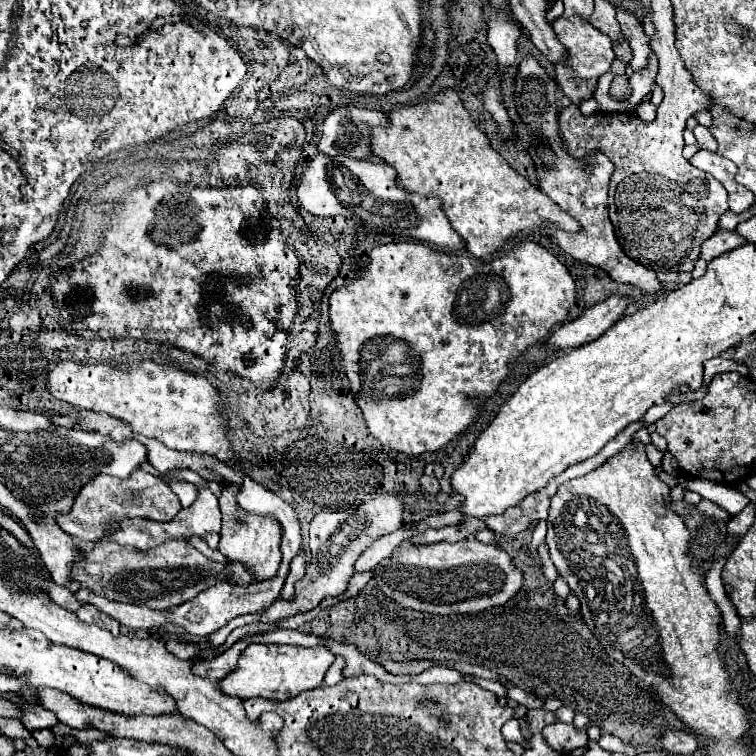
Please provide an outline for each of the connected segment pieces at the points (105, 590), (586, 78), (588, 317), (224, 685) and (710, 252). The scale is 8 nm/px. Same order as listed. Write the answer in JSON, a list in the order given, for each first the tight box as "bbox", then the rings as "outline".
[{"bbox":[73,540,255,610],"outline":[[[101,540],[91,550],[83,550],[83,558],[73,566],[73,576],[83,584],[83,588],[91,588],[93,592],[117,602],[145,604],[151,610],[175,608],[211,588],[217,580],[233,582],[237,586],[249,586],[255,582],[247,566],[239,566],[239,562],[227,562],[221,566],[219,562],[205,558],[185,540],[171,540],[147,552],[121,546],[113,540]]]},{"bbox":[553,16,615,106],"outline":[[[571,16],[571,18],[557,18],[553,24],[553,30],[557,34],[557,38],[561,40],[561,44],[567,48],[567,58],[563,64],[555,66],[557,72],[557,84],[563,90],[563,94],[575,104],[579,106],[583,100],[589,100],[595,92],[597,80],[609,72],[611,62],[615,58],[613,52],[613,42],[609,40],[609,36],[605,36],[603,32],[599,32],[597,28],[593,28],[589,22],[585,22],[581,16]]]},{"bbox":[547,296,629,350],"outline":[[[611,296],[609,300],[599,302],[593,308],[587,308],[577,320],[559,326],[551,334],[547,344],[551,348],[559,348],[559,350],[571,350],[571,348],[589,344],[589,342],[597,340],[599,336],[603,336],[605,330],[613,326],[621,318],[621,314],[627,306],[629,306],[627,298]]]},{"bbox":[219,644,335,700],"outline":[[[249,644],[239,660],[237,668],[219,682],[221,694],[237,698],[267,698],[267,700],[291,700],[303,690],[313,690],[323,684],[325,672],[335,662],[335,654],[325,646],[287,646],[287,644]]]},{"bbox":[699,232,745,262],"outline":[[[717,232],[707,242],[703,242],[699,256],[705,262],[711,262],[713,258],[717,258],[721,254],[727,254],[727,252],[731,252],[731,250],[743,246],[743,244],[745,244],[745,240],[735,232]]]}]

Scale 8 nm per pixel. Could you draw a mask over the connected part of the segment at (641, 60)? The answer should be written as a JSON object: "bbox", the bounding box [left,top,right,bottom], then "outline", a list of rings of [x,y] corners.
{"bbox":[617,10,653,72],"outline":[[[617,10],[617,20],[621,24],[621,30],[625,34],[625,38],[629,40],[631,46],[631,68],[633,72],[641,72],[649,66],[649,56],[653,54],[651,46],[649,46],[649,36],[645,34],[643,26],[625,10]]]}

